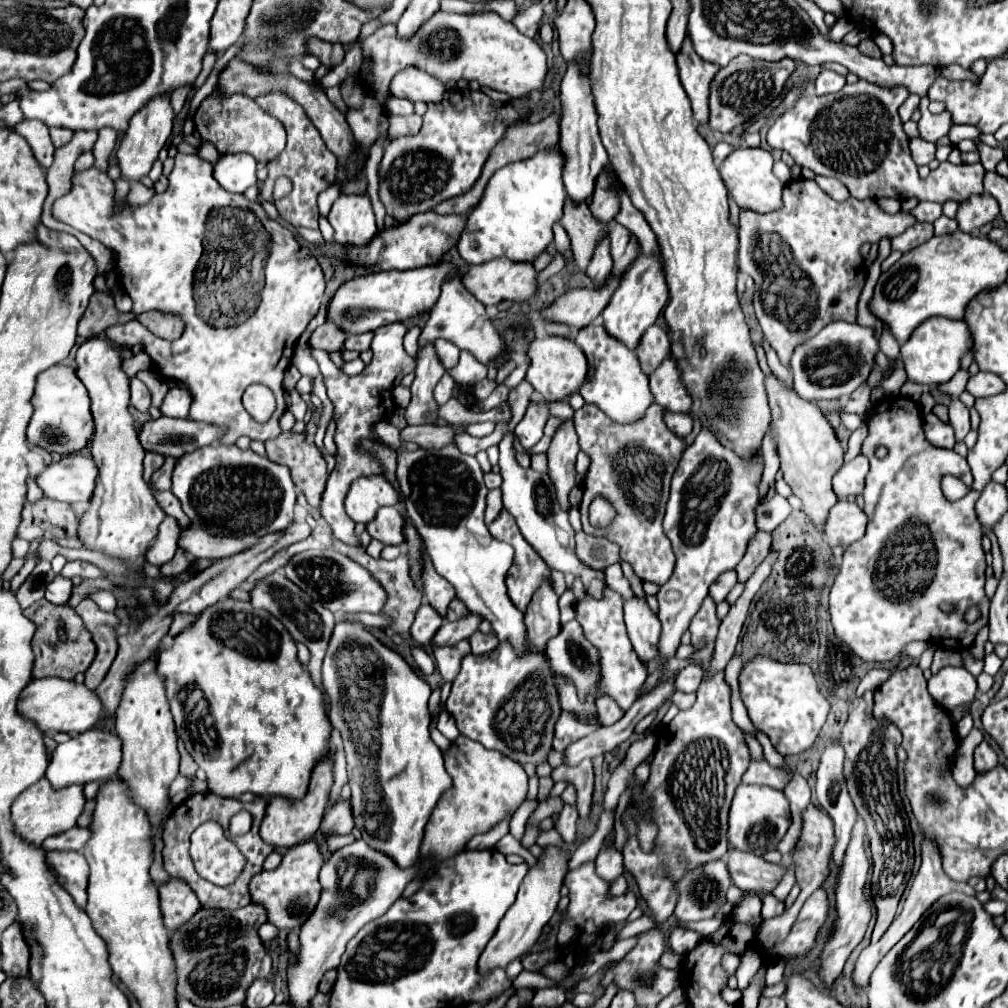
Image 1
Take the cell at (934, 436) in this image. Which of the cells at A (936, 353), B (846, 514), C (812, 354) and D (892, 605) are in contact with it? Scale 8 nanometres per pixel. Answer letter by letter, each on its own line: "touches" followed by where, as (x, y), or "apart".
A: apart
B: apart
C: apart
D: touches (929, 442)

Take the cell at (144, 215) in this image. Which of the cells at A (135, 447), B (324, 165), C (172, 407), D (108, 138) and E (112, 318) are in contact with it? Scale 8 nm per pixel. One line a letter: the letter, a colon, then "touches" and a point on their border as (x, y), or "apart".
A: touches (110, 341)
B: touches (287, 224)
C: touches (191, 402)
D: touches (99, 169)
E: touches (117, 324)

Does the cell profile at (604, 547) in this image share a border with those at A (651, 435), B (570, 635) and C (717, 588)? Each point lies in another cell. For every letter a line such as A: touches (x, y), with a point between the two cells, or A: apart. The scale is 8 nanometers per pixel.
A: touches (606, 538)
B: apart
C: apart

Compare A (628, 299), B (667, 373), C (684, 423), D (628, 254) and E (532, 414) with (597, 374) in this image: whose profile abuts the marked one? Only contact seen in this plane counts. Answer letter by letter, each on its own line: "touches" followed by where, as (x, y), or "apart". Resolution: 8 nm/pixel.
A: touches (614, 337)
B: touches (650, 389)
C: apart
D: apart
E: apart

